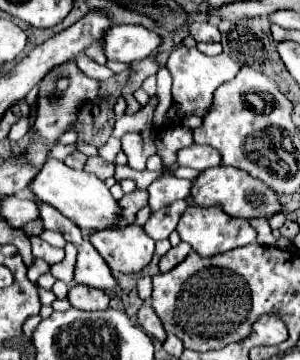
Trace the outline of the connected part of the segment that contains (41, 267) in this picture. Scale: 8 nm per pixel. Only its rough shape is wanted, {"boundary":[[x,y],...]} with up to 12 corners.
{"boundary":[[35,258],[28,267],[27,277],[36,283],[42,274],[48,272],[50,265]]}

